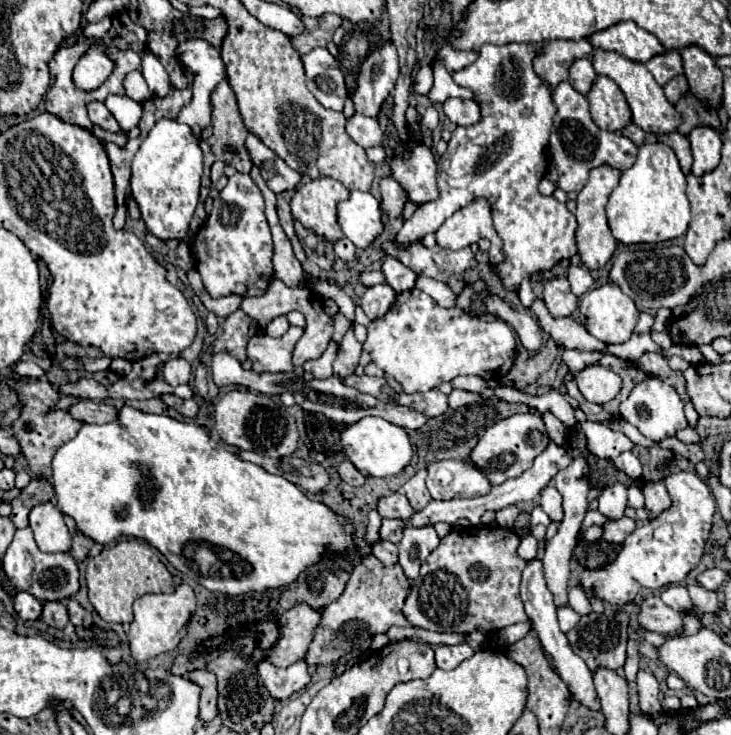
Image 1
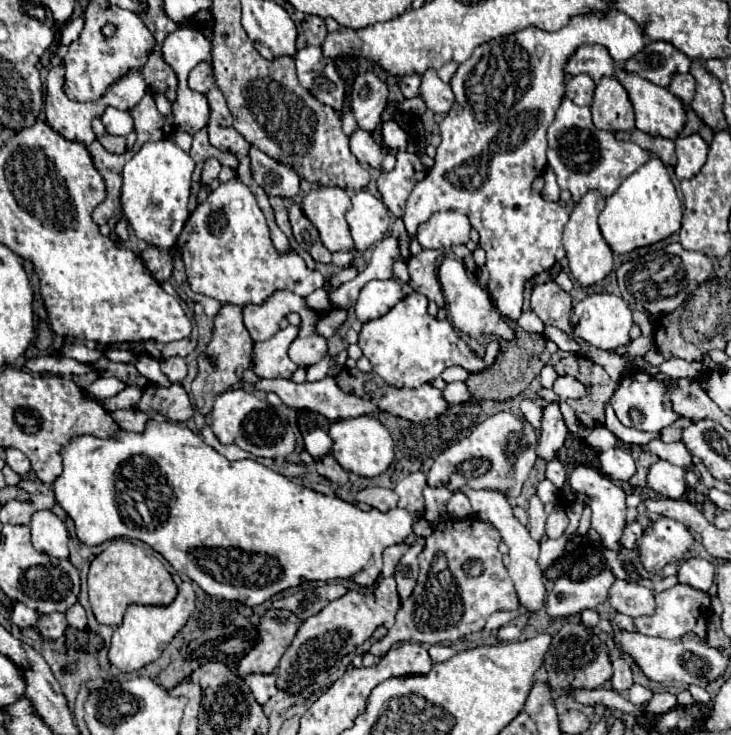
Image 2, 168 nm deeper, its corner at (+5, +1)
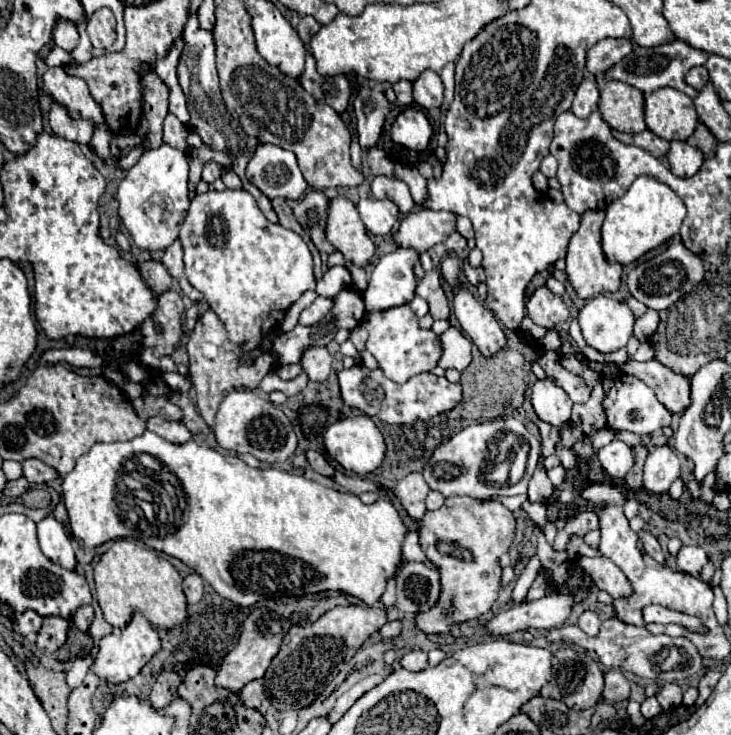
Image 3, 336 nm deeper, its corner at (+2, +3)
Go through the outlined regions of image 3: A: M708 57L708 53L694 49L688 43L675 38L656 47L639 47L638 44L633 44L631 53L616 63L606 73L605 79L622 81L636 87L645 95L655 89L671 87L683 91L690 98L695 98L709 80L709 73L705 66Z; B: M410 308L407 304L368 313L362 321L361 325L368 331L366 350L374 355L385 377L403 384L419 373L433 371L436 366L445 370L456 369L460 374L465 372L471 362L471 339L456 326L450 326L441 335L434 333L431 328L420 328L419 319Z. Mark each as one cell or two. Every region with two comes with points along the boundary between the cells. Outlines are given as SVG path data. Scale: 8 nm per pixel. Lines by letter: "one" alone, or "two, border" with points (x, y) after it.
A: two, border (704, 65), (694, 66), (683, 78), (686, 83), (699, 91)
B: two, border (439, 335), (442, 351), (437, 361), (438, 365)

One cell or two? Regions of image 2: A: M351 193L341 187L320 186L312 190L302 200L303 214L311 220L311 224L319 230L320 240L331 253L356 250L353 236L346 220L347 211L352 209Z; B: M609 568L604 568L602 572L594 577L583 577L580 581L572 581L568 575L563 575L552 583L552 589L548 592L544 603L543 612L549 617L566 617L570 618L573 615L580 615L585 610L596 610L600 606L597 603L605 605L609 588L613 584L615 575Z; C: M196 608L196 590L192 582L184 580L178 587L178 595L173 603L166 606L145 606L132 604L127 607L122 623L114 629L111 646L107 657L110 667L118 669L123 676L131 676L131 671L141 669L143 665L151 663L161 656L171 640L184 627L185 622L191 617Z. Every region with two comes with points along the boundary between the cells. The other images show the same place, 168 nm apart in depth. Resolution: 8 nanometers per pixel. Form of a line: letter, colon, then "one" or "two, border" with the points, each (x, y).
A: one
B: one
C: one

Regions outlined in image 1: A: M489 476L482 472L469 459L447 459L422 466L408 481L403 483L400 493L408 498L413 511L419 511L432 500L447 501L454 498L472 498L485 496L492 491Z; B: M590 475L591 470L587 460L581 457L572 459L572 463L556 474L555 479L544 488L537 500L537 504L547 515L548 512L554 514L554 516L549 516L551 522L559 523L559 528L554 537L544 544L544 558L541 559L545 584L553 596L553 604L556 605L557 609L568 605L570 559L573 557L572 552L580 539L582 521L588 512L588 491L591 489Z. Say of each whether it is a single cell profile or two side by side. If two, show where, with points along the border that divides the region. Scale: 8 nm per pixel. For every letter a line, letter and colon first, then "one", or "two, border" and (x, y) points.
A: two, border (426, 468), (425, 485), (433, 499)
B: two, border (552, 482), (562, 498), (562, 518), (559, 523)

